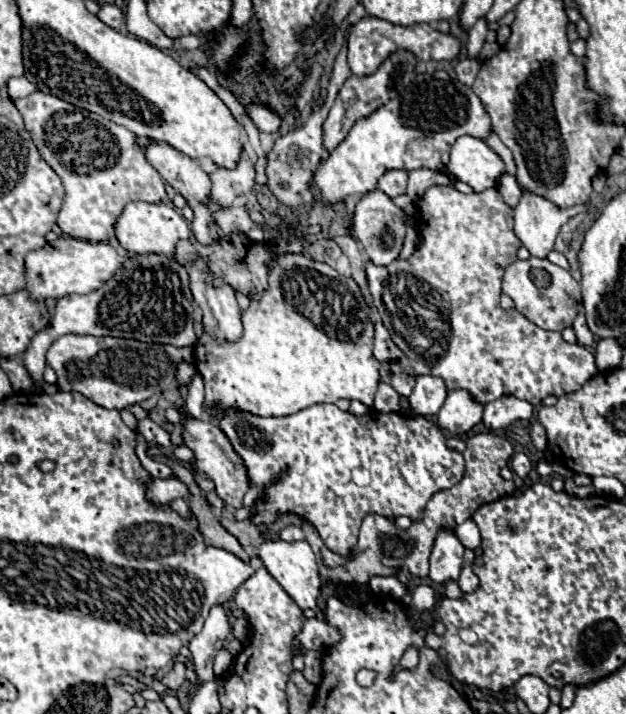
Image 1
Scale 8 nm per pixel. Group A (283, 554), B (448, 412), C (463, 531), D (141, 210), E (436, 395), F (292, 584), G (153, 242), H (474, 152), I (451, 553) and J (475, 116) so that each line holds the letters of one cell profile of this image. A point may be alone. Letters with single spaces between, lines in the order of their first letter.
A F
B
C
D G
E
H
I
J

